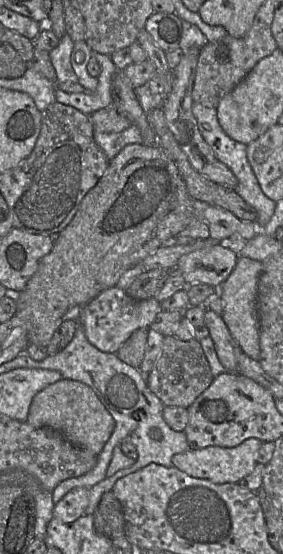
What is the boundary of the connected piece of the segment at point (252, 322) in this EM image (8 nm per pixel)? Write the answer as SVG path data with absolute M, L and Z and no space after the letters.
M239 256L237 263L228 278L217 288L221 296L223 312L221 314L232 337L242 352L254 360L259 360L259 321L256 308L257 284L262 270L262 262Z

